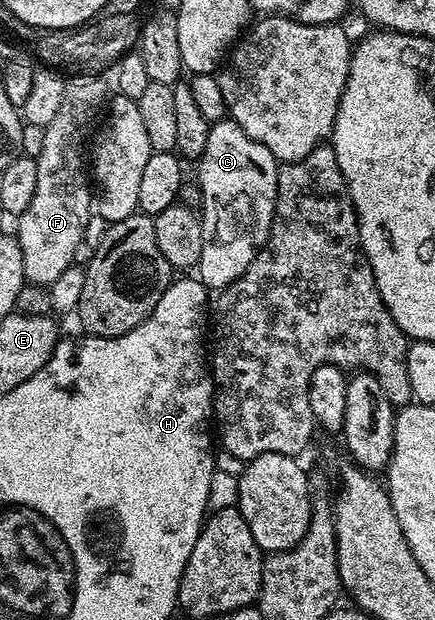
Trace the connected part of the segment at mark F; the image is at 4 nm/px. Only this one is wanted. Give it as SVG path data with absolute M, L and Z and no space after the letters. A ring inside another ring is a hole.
M93 74L74 76L64 88L64 100L60 104L52 124L45 126L43 148L36 164L36 192L32 204L17 215L16 237L24 256L24 272L27 283L49 288L69 266L75 265L78 249L86 238L86 229L92 218L92 182L88 177L88 143L108 106L108 91L101 77Z

